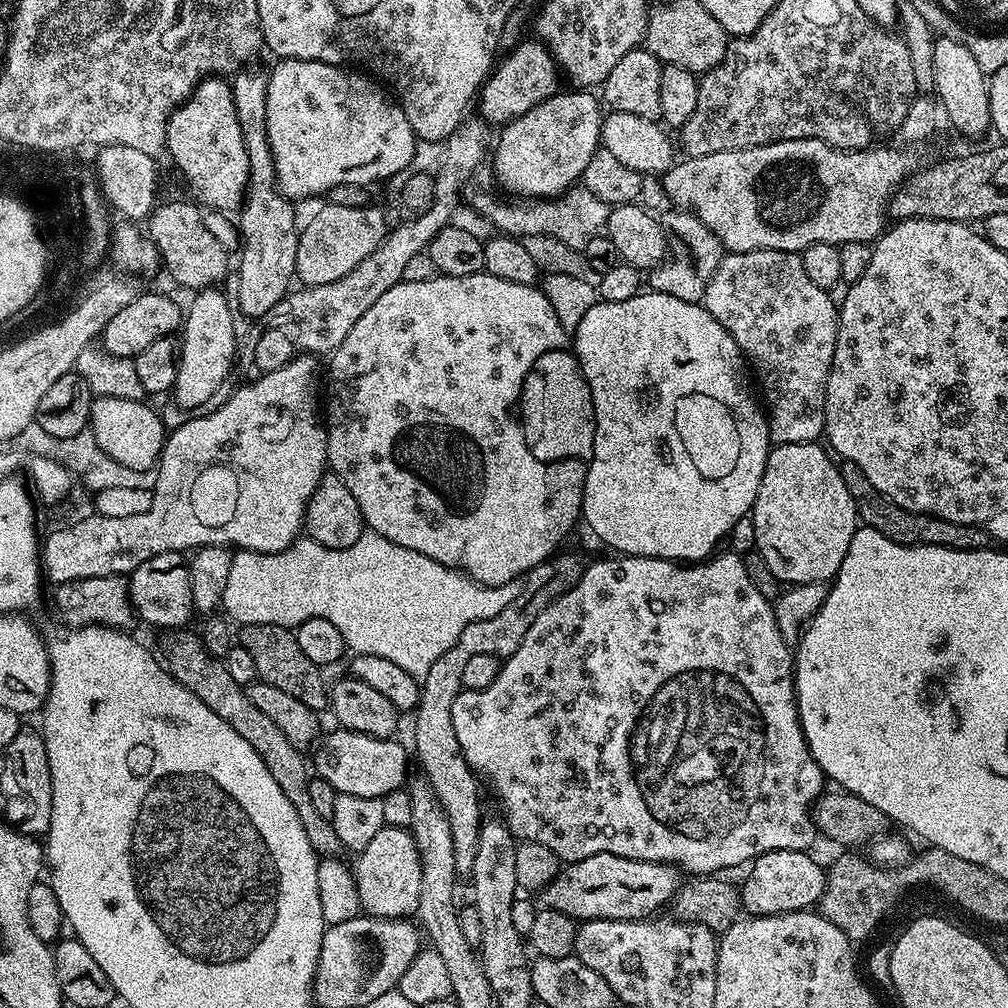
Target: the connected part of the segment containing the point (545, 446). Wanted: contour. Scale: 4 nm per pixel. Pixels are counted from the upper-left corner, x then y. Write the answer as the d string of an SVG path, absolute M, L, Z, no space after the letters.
M564 348L547 351L535 360L524 379L518 406L521 419L526 423L532 453L539 461L591 460L596 429L593 396L571 351Z

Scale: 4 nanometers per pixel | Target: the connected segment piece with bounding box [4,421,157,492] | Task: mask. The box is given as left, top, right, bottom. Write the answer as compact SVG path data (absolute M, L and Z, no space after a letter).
M32 421L21 434L8 439L4 445L10 452L18 452L24 456L38 456L54 460L54 462L66 467L77 479L85 478L84 484L90 492L97 492L106 488L131 487L152 490L156 486L157 474L155 469L150 471L133 470L114 462L105 451L98 446L94 432L89 426L78 434L69 438L55 438L52 434L43 430L36 421Z

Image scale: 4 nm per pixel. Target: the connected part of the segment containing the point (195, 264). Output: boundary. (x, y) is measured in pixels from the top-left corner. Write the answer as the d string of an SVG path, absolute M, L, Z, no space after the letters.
M184 200L157 203L146 218L146 235L160 251L163 267L168 267L173 282L184 288L199 290L221 283L220 279L228 272L230 252L222 246L222 242L218 242L218 238L214 238L214 234L210 234L210 230L206 230L205 213L195 203L192 204Z

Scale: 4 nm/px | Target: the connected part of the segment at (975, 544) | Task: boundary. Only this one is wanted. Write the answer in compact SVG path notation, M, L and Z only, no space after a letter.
M845 460L839 465L839 469L846 482L846 490L850 490L850 498L854 498L856 515L863 527L878 530L878 534L899 544L929 544L954 550L974 550L989 543L988 536L984 533L987 531L979 524L959 524L937 516L922 516L898 506L893 500L874 490L874 486L870 486L870 478L866 478L866 474L862 474L862 470L858 470L854 462Z

